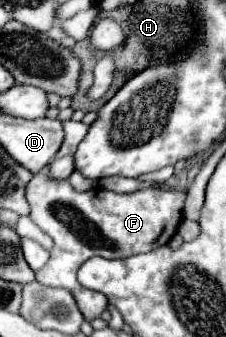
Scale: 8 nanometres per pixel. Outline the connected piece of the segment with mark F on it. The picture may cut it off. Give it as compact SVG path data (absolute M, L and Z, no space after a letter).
M46 165L42 171L38 171L30 183L26 185L26 199L32 207L30 219L42 229L46 231L52 239L54 239L54 249L50 251L50 261L36 271L36 281L40 281L42 285L50 285L50 287L66 287L72 291L72 295L76 297L76 303L84 315L86 321L92 321L96 317L100 317L104 309L108 307L108 301L104 295L98 295L96 291L90 291L86 287L82 287L76 281L76 271L78 267L90 259L90 257L104 257L104 259L122 259L122 257L132 257L138 253L148 253L164 243L168 243L172 239L172 235L176 233L180 221L182 221L182 207L184 207L184 199L186 193L180 189L140 189L134 193L114 193L114 191L106 191L106 189L90 189L90 191L76 191L68 179L54 179L50 177L50 167Z

